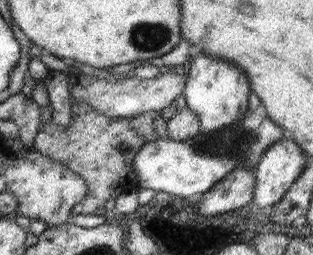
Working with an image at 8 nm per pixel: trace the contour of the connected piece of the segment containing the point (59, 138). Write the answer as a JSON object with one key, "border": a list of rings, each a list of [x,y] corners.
{"border":[[[74,98],[71,104],[73,119],[68,128],[62,128],[55,122],[48,121],[41,123],[39,131],[36,133],[34,149],[42,156],[46,156],[59,162],[62,166],[69,168],[72,172],[80,175],[87,184],[88,195],[72,209],[72,214],[95,214],[104,215],[107,211],[104,204],[107,200],[116,199],[120,194],[138,191],[136,175],[133,173],[133,158],[140,150],[140,147],[147,142],[158,139],[168,139],[167,122],[162,118],[161,111],[145,112],[131,117],[110,118],[96,112],[87,102]]]}

